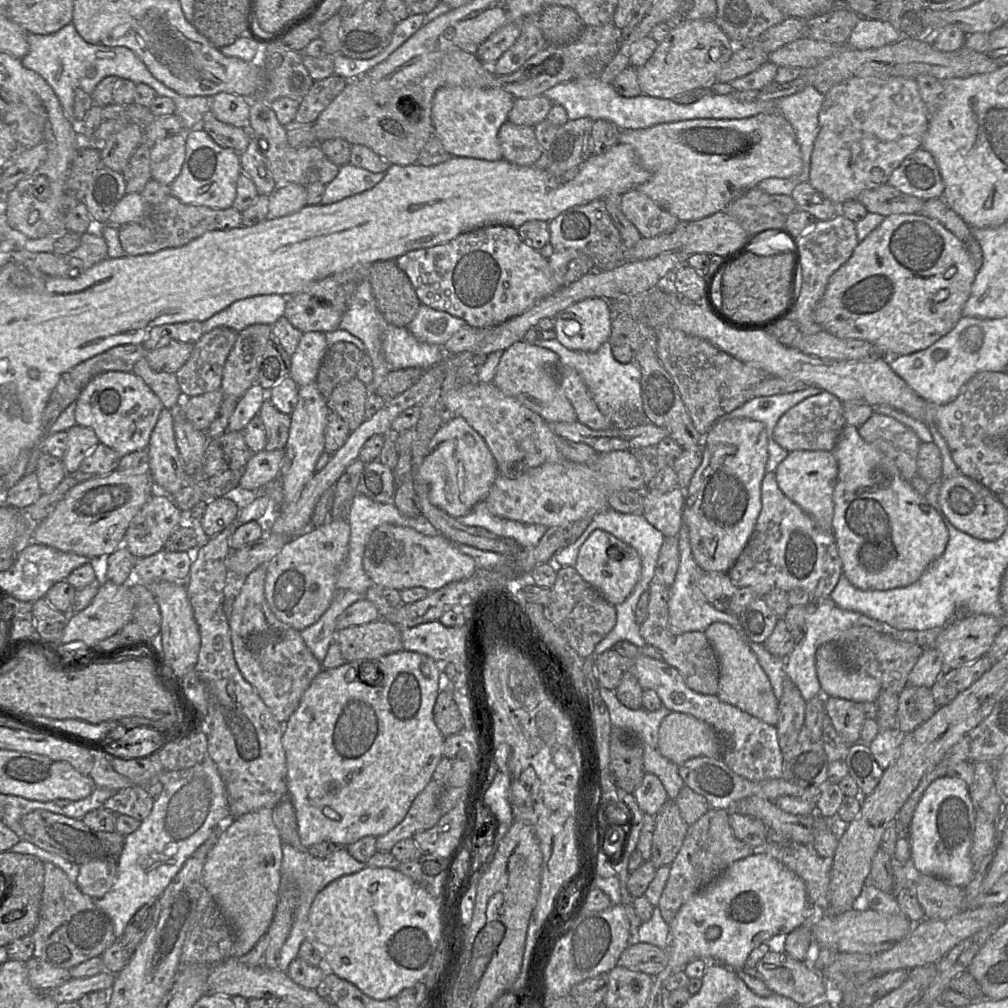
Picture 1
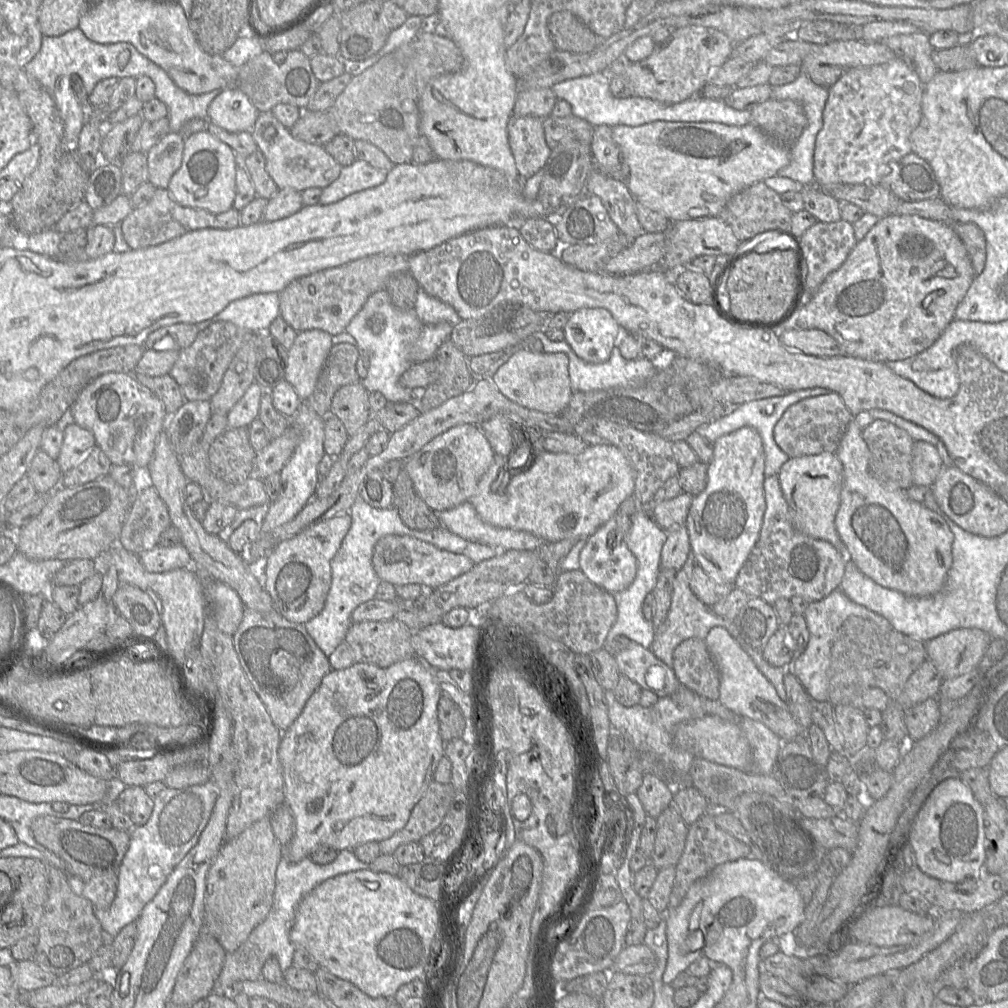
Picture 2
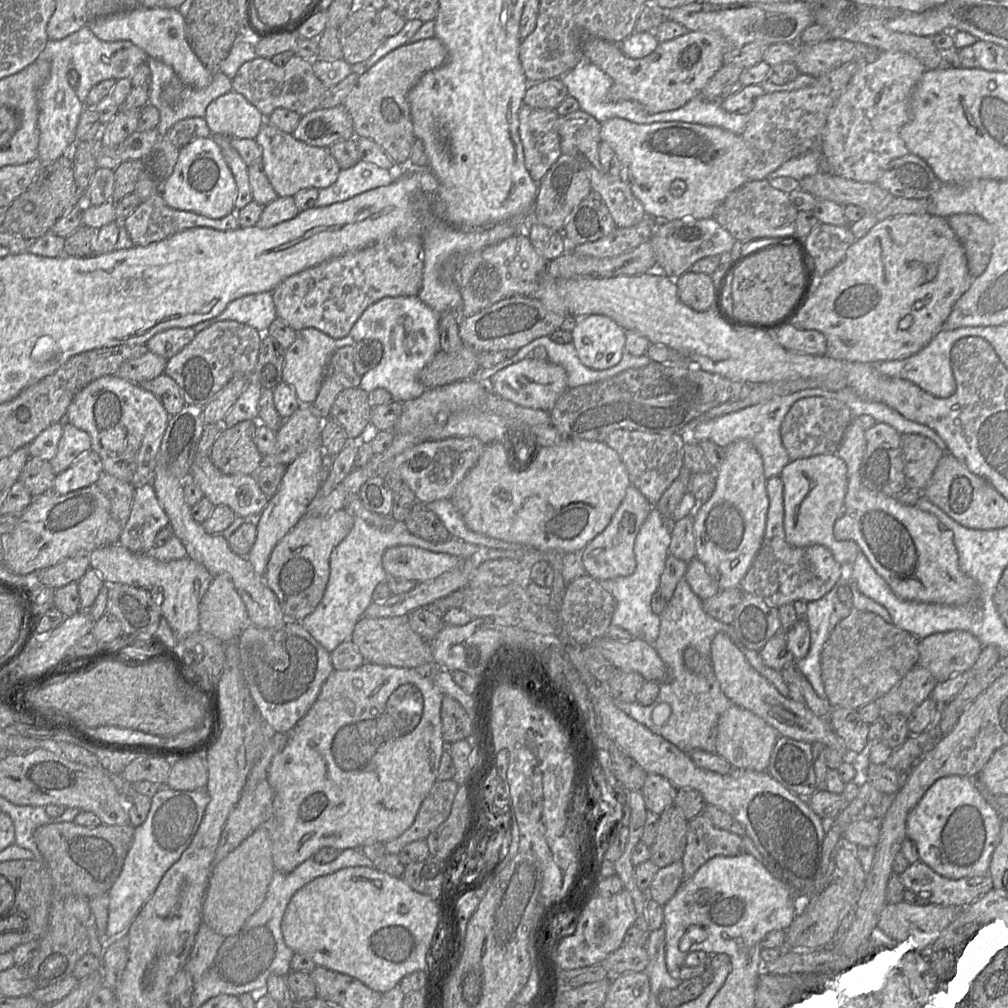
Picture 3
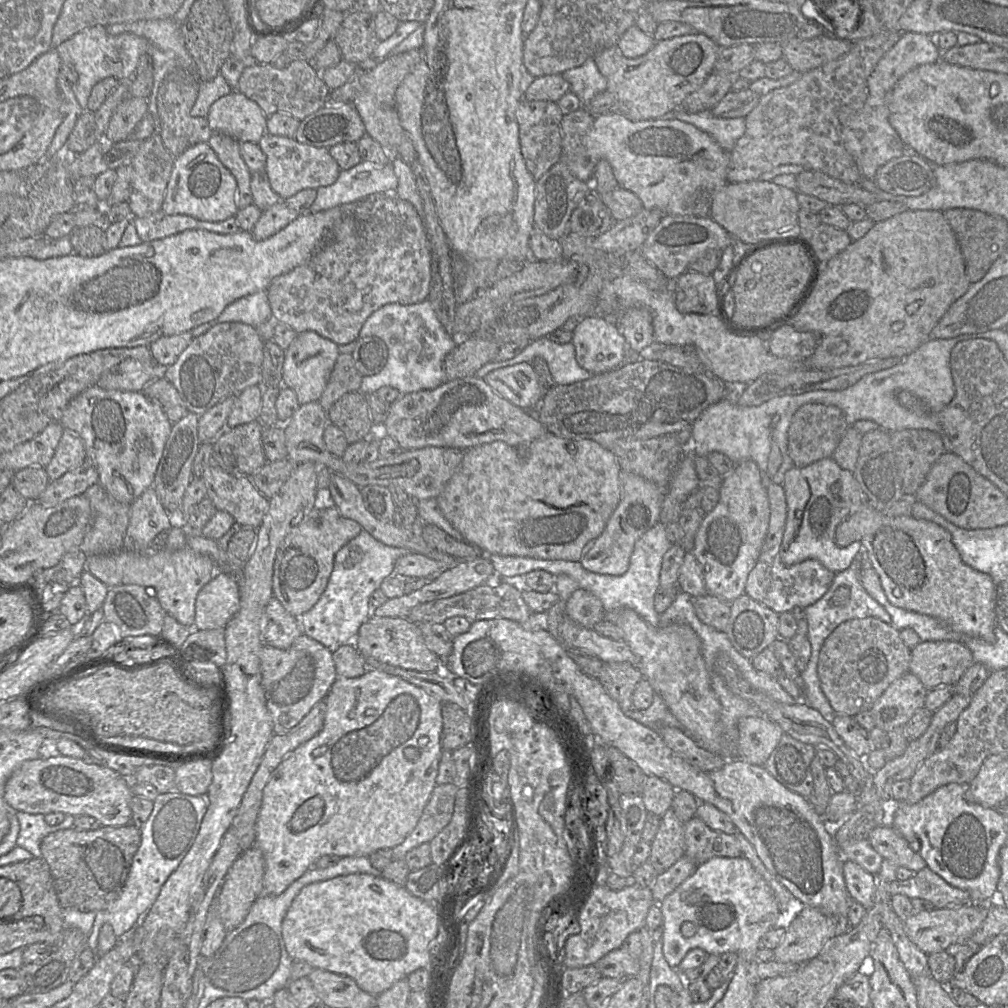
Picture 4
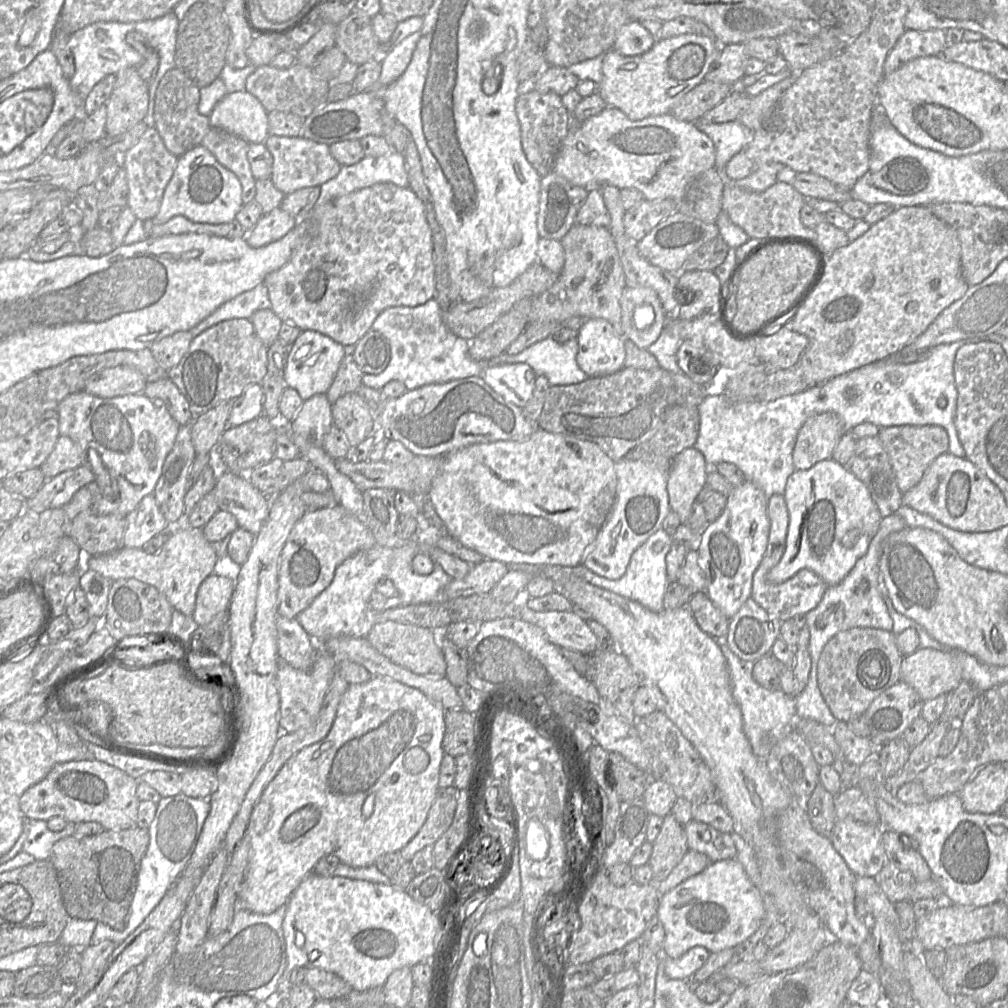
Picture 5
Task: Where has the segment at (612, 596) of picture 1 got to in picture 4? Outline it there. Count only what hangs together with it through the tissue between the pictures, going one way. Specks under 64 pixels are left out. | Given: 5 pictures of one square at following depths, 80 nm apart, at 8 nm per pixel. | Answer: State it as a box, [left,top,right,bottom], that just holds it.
[580,472,667,576]

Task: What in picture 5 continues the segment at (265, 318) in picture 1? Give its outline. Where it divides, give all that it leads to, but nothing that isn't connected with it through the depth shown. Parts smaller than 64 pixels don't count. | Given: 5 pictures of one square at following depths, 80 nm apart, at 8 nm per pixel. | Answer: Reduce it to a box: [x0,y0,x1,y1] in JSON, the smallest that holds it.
[189,283,271,338]

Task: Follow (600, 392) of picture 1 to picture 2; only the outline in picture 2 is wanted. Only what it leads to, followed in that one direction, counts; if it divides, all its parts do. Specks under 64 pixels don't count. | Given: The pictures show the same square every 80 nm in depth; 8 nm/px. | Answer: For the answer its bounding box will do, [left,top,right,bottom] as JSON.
[533,331,657,392]

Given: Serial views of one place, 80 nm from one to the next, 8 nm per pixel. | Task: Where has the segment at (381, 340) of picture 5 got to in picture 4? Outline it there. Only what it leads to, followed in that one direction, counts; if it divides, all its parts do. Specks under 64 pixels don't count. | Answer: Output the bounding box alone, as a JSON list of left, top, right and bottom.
[352,336,387,377]

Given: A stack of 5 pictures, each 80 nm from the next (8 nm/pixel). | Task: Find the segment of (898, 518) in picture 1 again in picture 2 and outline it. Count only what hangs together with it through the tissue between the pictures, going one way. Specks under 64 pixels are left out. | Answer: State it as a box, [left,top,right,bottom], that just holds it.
[835,420,954,598]

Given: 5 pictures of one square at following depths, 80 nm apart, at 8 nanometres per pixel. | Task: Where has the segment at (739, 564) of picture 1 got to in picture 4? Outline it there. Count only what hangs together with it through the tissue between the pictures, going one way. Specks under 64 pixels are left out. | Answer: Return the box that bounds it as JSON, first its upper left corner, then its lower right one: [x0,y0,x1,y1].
[745,484,835,615]

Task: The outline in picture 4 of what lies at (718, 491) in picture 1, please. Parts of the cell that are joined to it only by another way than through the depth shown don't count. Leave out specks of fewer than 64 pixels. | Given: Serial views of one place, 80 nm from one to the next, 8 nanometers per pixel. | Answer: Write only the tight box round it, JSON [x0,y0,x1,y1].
[692,461,770,603]

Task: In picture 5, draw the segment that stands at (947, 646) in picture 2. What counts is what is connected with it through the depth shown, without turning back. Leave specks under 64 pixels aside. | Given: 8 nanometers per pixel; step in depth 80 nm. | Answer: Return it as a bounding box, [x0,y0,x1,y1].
[901,647,962,702]

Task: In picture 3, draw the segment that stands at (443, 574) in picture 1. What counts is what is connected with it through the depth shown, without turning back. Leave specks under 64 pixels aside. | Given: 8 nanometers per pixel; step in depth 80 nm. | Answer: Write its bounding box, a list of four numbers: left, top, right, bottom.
[382,546,461,583]

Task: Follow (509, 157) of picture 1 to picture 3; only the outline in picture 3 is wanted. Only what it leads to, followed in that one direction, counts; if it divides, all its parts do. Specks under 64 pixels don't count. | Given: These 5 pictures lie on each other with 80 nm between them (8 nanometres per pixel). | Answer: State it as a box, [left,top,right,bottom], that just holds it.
[519,104,562,183]

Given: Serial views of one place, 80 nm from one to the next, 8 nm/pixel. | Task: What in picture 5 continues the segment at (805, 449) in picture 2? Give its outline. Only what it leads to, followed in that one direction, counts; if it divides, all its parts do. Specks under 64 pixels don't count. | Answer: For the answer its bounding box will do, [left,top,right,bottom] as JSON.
[793,412,843,470]

